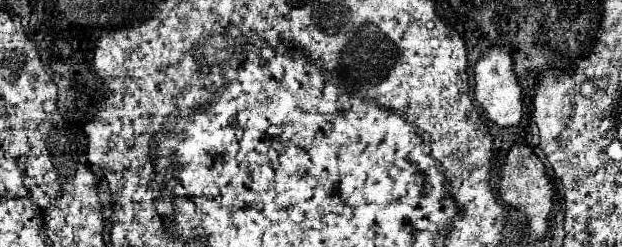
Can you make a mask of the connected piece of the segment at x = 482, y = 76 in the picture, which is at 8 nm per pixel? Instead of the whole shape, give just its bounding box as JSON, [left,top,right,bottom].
[475,48,523,126]

